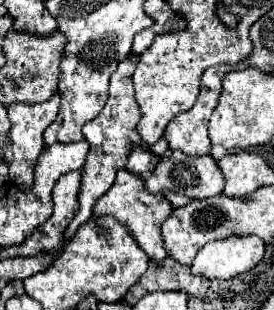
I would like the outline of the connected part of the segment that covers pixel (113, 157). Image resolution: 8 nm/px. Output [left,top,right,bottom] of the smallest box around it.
[62,53,142,245]

